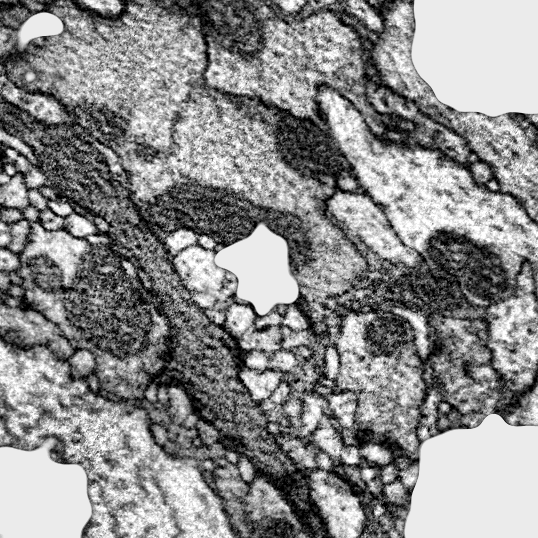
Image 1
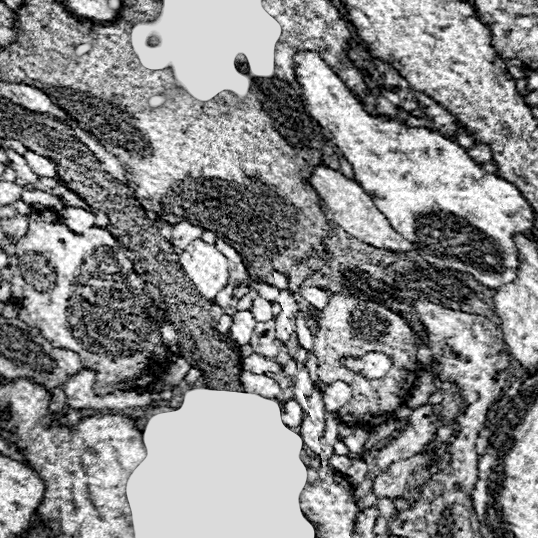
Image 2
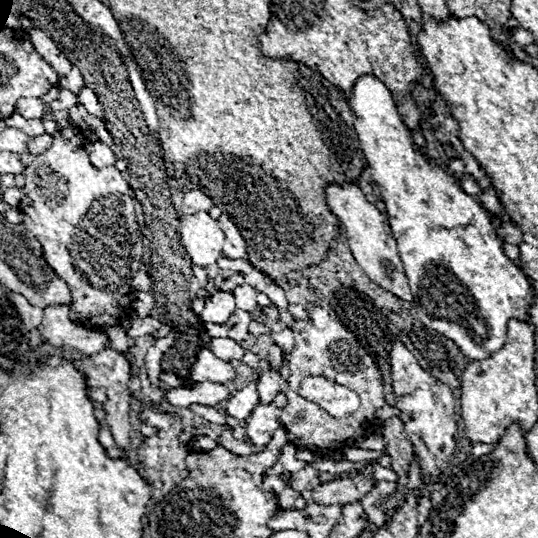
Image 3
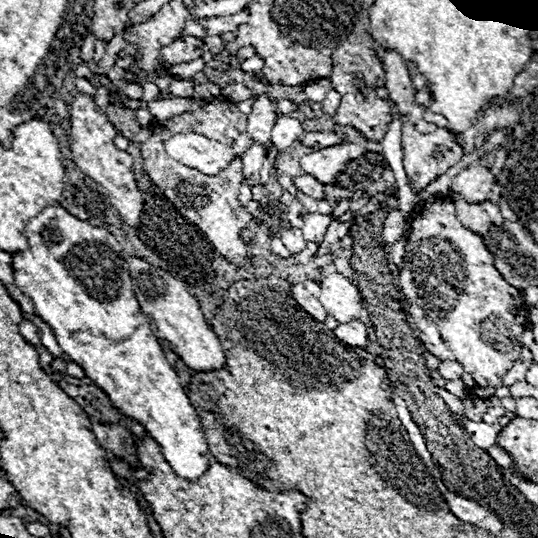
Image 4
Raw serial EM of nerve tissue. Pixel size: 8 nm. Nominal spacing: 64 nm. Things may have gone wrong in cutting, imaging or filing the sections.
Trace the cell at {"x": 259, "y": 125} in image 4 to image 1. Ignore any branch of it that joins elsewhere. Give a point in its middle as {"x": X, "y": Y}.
{"x": 326, "y": 438}

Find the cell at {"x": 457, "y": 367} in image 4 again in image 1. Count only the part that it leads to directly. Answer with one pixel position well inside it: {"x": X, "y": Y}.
{"x": 76, "y": 224}

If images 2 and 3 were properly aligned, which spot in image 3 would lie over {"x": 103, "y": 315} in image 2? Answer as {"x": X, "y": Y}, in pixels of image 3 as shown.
{"x": 97, "y": 251}

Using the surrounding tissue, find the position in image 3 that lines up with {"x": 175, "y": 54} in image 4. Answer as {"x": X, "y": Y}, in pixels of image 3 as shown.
{"x": 340, "y": 492}

